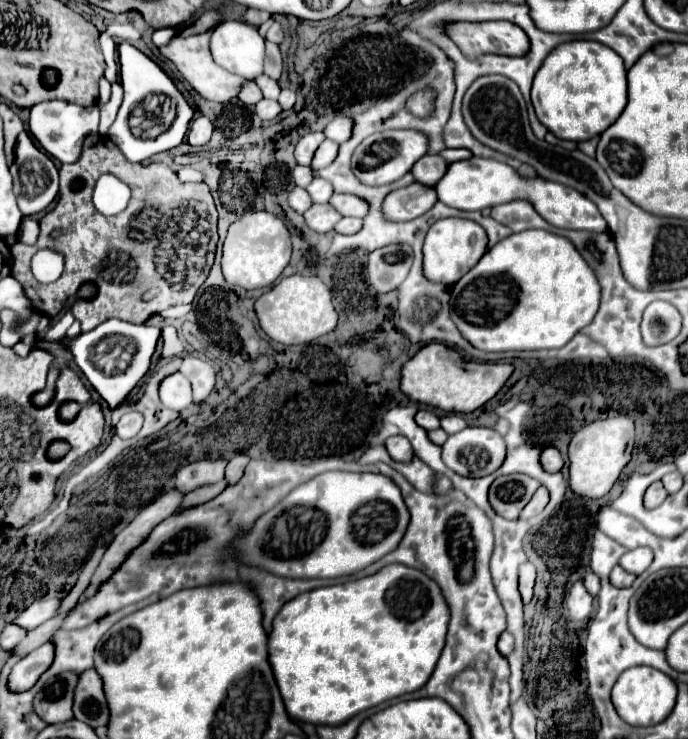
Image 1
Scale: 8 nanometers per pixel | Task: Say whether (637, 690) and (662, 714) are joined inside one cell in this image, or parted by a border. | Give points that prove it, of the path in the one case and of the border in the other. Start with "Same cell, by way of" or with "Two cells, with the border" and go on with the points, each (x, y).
Same cell, by way of (650, 699)

